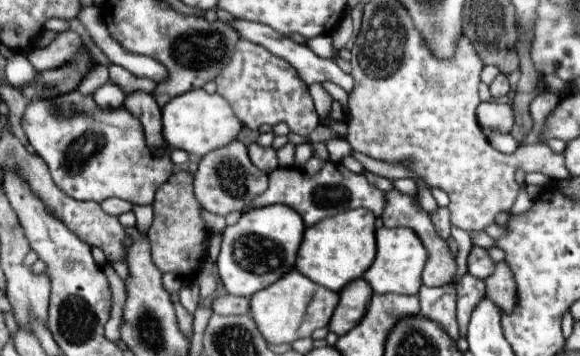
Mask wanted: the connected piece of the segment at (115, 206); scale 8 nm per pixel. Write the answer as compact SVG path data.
M108 199L108 201L102 201L100 207L108 213L108 215L122 215L122 213L128 213L132 211L132 203L128 201L120 201L120 199Z

